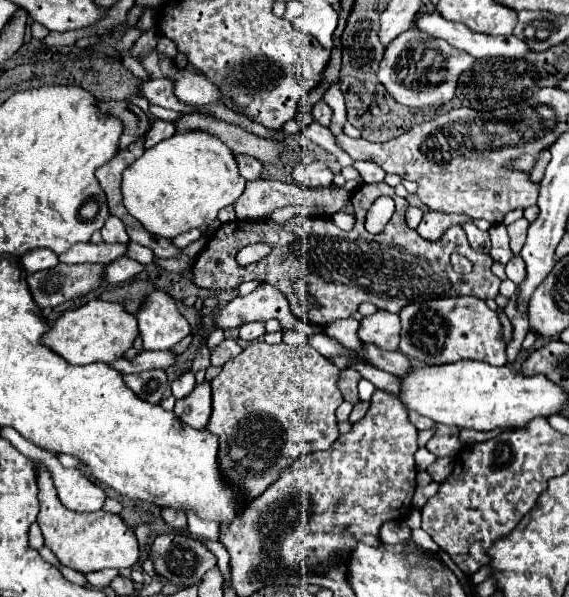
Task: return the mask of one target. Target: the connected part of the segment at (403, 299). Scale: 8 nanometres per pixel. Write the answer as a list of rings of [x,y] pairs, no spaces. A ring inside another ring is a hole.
[[[386,182],[362,184],[354,190],[350,198],[354,206],[356,224],[350,232],[340,230],[326,216],[304,218],[294,216],[284,226],[272,222],[228,222],[222,224],[214,236],[208,240],[208,246],[200,252],[194,264],[194,284],[206,290],[230,290],[240,286],[246,280],[260,280],[272,286],[278,286],[288,302],[290,310],[298,318],[306,318],[318,326],[326,326],[336,318],[348,318],[358,310],[362,302],[372,302],[380,310],[400,312],[412,302],[424,302],[444,296],[476,296],[476,298],[496,298],[500,290],[500,278],[492,274],[492,258],[484,252],[470,248],[466,232],[460,224],[450,226],[440,240],[424,240],[414,228],[406,224],[408,200],[396,196],[394,188]],[[378,196],[390,196],[396,202],[396,212],[384,232],[370,234],[364,228],[364,214]],[[252,242],[266,242],[272,246],[272,252],[256,264],[246,268],[236,264],[236,252]],[[464,252],[474,262],[474,270],[468,276],[456,274],[450,266],[450,254]],[[306,278],[308,288],[316,300],[316,306],[308,308],[298,300],[294,292],[294,280]]]

